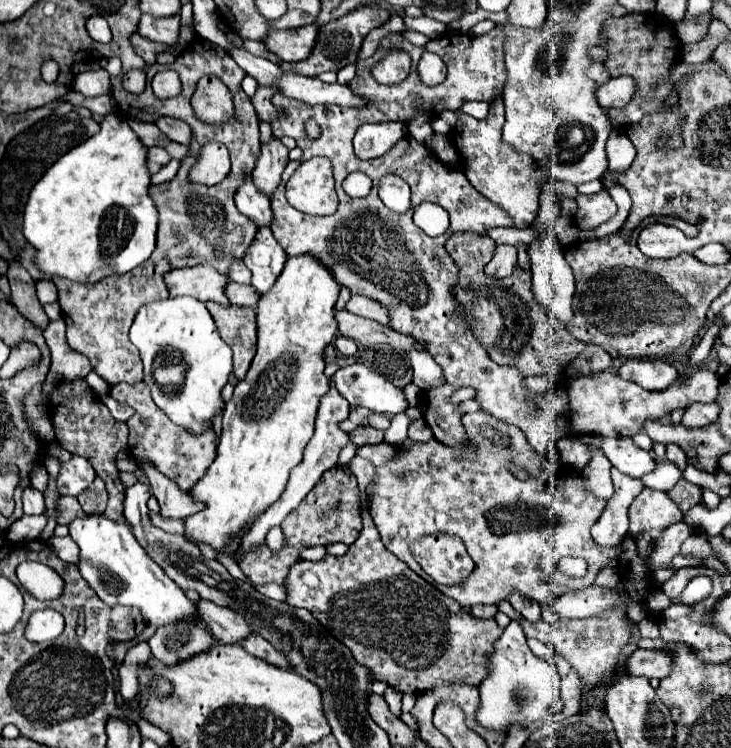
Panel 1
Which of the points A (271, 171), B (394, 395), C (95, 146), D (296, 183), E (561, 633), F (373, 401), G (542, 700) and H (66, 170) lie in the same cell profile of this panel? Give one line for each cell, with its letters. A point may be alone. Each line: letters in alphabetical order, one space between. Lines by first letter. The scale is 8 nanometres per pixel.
A
B F
C H
D
E
G

